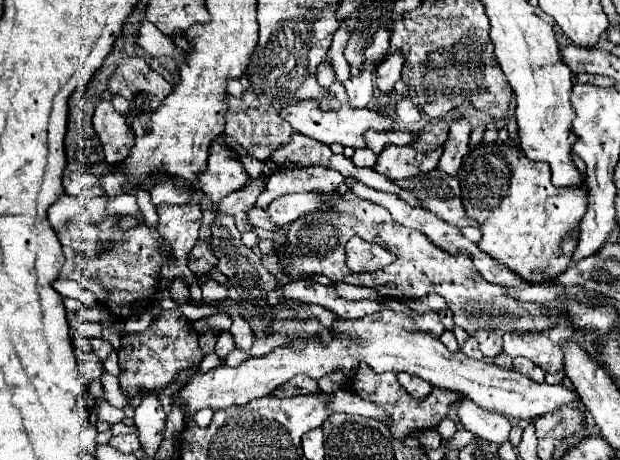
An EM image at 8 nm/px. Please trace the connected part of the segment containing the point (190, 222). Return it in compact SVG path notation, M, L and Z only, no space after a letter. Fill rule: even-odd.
M162 204L156 206L156 212L160 216L156 230L170 244L170 254L174 254L170 262L164 260L162 276L168 282L182 278L186 284L192 284L194 274L188 268L188 254L198 242L202 212L194 204Z

